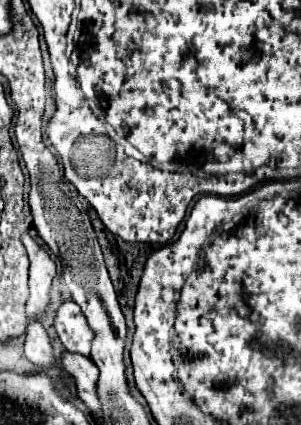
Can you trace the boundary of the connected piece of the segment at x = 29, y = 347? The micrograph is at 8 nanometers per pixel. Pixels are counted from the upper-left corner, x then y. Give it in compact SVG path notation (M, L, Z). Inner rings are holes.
M30 323L26 331L26 343L24 343L24 355L28 361L40 367L60 367L60 359L54 357L50 337L44 331L40 323Z

